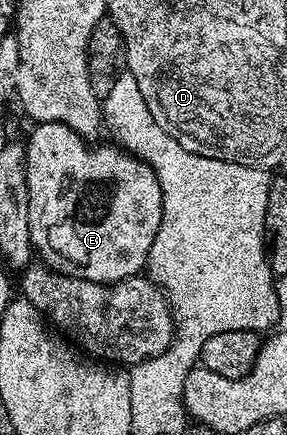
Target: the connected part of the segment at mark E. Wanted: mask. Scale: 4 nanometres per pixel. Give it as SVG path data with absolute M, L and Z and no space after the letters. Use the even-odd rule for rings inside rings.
M60 122L35 123L33 127L24 143L28 226L37 259L60 276L75 276L93 284L115 284L139 275L147 267L162 217L162 191L152 166L113 143L91 146Z

